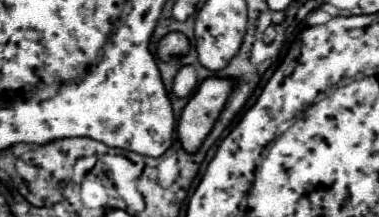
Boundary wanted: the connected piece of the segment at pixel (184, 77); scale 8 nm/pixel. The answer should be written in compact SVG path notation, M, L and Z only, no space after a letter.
M183 66L173 80L173 94L179 98L189 96L197 88L197 72L193 66Z

